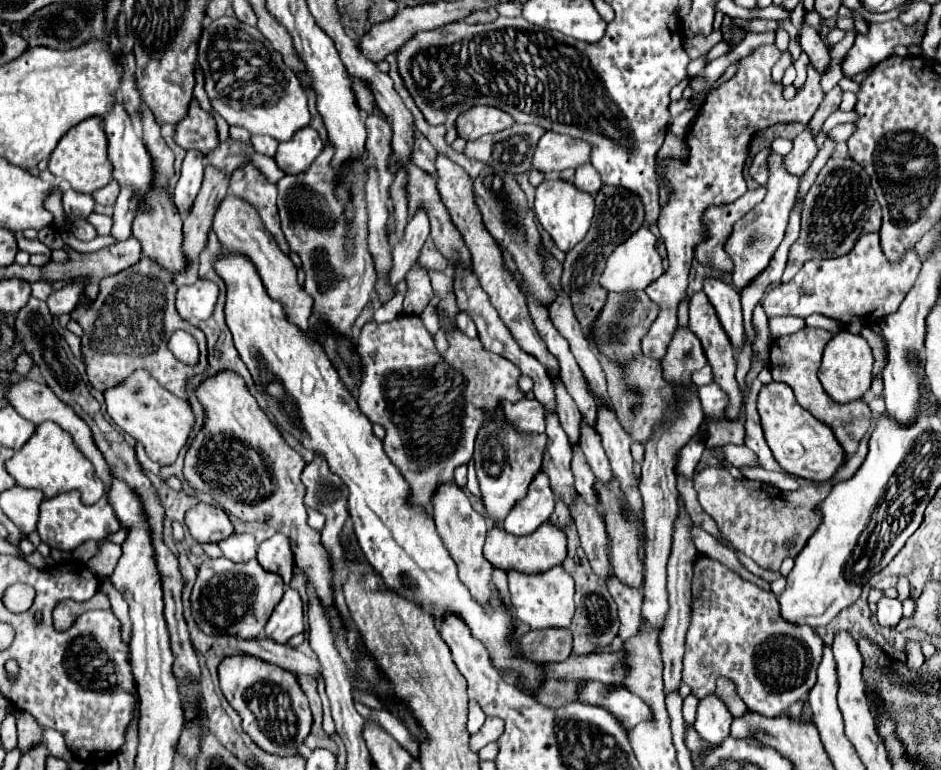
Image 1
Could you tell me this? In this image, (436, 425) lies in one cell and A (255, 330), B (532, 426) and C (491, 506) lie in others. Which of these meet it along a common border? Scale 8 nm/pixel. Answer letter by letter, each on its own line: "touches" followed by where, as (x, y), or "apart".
A: touches (404, 479)
B: touches (509, 400)
C: touches (481, 428)

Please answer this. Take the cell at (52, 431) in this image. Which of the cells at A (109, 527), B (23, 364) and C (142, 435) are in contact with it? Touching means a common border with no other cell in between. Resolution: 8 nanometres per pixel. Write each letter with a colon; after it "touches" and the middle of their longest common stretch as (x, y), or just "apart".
A: touches (80, 496)
B: apart
C: apart

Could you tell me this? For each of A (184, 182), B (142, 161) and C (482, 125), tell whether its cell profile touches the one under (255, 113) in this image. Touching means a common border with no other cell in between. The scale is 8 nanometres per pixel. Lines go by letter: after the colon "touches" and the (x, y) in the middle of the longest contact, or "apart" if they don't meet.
A: apart
B: apart
C: apart

